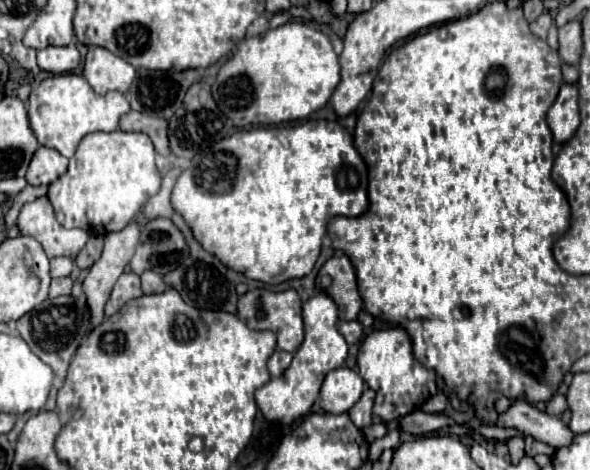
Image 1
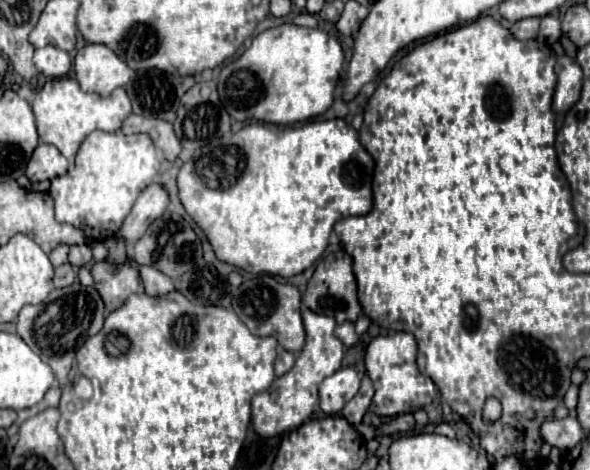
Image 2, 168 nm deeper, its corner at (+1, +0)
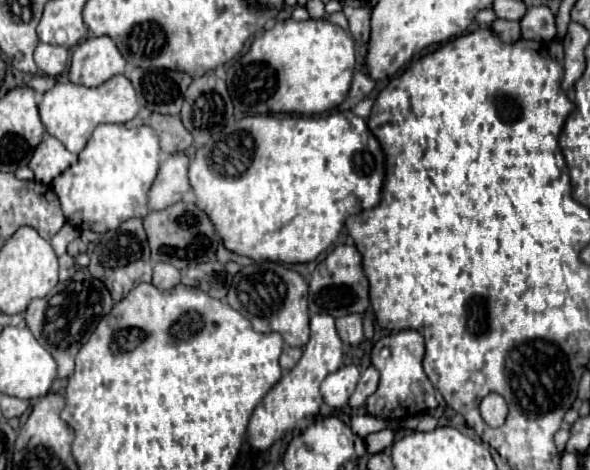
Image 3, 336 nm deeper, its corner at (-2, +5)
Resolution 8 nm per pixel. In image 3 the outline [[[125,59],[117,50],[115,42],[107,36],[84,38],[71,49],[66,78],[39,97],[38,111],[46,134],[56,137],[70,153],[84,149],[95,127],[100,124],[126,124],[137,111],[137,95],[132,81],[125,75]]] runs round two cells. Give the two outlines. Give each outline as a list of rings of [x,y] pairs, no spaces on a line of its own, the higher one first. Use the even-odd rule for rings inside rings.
[[[107,36],[84,38],[71,49],[66,78],[71,83],[98,87],[125,71],[125,59]]]
[[[125,75],[110,77],[98,87],[85,87],[71,83],[67,78],[59,78],[53,88],[39,97],[38,111],[46,134],[56,137],[70,153],[79,153],[84,149],[97,125],[126,124],[137,115],[139,103],[132,81]]]

